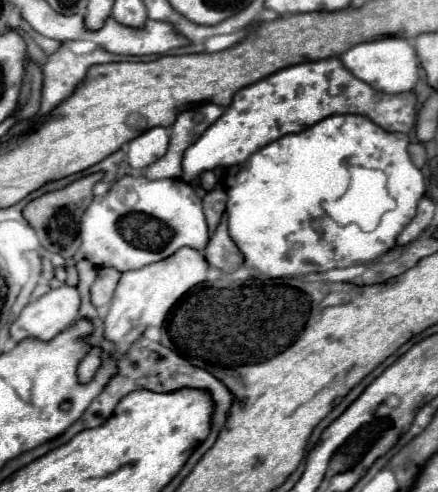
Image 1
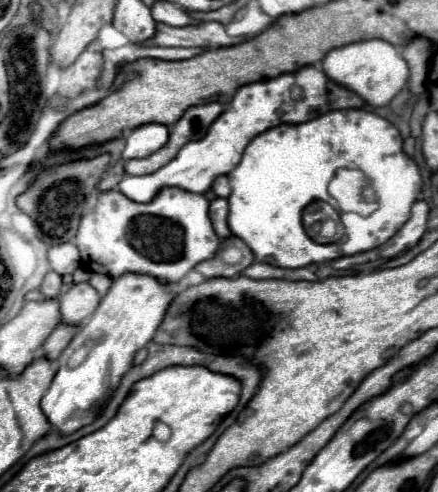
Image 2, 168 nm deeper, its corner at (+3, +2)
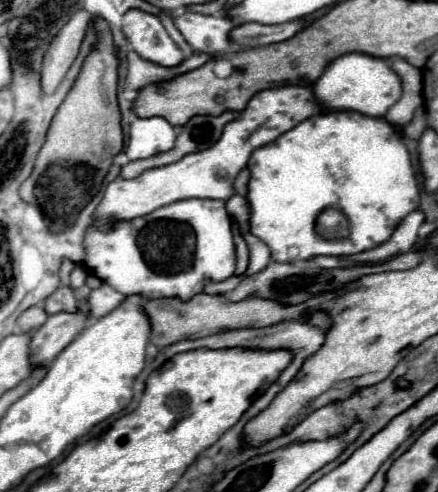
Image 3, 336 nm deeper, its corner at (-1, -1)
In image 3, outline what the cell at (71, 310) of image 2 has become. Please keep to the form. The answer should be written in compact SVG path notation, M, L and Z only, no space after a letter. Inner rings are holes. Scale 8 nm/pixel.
M79 304L77 314L51 314L47 322L33 332L29 342L31 368L49 368L55 356L85 328L89 314L85 304Z

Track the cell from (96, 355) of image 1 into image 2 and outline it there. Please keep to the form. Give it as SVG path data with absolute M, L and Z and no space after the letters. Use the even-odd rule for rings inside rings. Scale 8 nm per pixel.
M127 273L111 279L111 287L97 311L57 359L57 375L41 399L41 409L51 425L69 435L99 415L111 391L115 391L121 377L129 371L133 355L153 339L173 297L175 293L167 293L167 283L145 273Z

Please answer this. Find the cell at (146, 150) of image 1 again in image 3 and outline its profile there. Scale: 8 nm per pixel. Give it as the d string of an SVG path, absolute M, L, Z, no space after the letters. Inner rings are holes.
M159 116L153 118L135 118L131 122L131 138L125 148L129 160L141 160L167 152L173 148L177 138L175 128Z

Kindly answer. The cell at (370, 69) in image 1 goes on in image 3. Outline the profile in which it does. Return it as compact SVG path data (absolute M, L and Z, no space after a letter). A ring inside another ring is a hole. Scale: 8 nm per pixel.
M343 54L327 66L323 76L313 86L313 96L319 108L353 110L365 116L385 116L387 110L401 98L399 78L387 70L387 60L367 54Z

